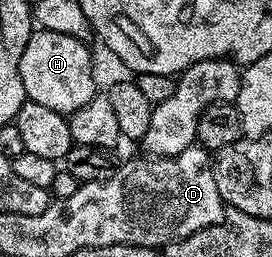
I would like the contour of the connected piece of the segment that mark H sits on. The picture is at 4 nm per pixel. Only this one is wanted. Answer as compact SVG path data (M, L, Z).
M36 29L29 44L25 44L25 52L21 52L19 65L27 101L45 104L45 108L53 108L53 112L64 116L85 108L85 104L89 104L89 100L93 100L97 93L95 70L91 67L91 48L88 43L73 36Z

